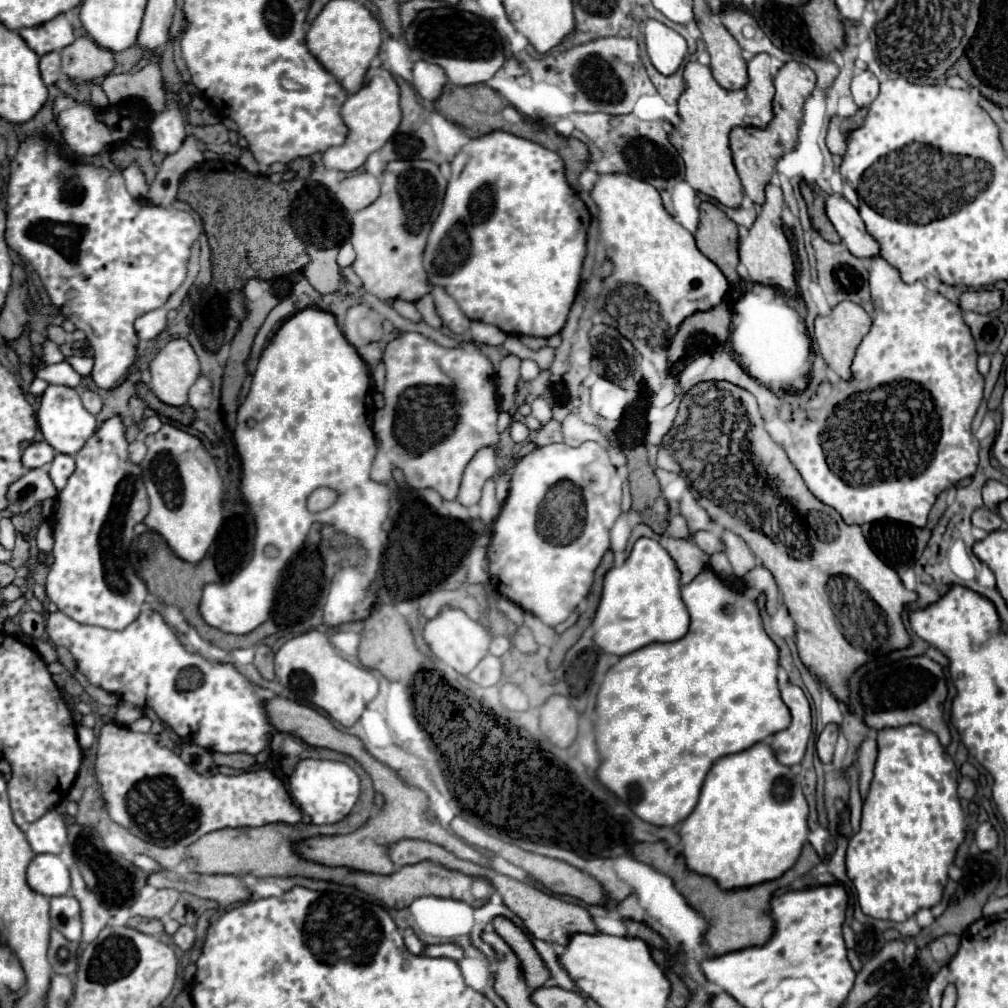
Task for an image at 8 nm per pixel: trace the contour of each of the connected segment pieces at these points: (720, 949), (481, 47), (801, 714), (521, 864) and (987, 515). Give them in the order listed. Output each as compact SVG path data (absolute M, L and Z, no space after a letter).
M666 842L638 844L638 848L640 848L638 852L632 852L634 858L638 858L646 864L652 864L656 870L668 874L674 880L676 888L686 896L690 906L696 908L702 916L706 916L712 922L710 930L704 936L704 940L708 944L708 948L704 948L704 952L706 952L708 958L718 958L718 956L724 956L728 952L736 952L736 950L744 950L744 948L752 948L752 946L764 946L774 934L774 918L770 914L772 892L778 886L792 884L796 878L808 874L820 862L812 844L806 842L804 848L802 848L800 858L796 860L796 864L790 870L786 870L780 878L768 880L768 882L762 882L762 884L756 884L756 886L748 886L748 888L722 890L716 884L716 880L712 880L710 876L700 876L700 874L694 874L692 870L688 870L684 856L676 854Z
M442 6L436 10L422 10L406 30L406 40L412 50L418 50L418 58L444 68L448 82L456 86L472 86L488 82L506 62L502 38L492 22L464 12L454 6Z
M794 684L782 688L782 700L790 708L792 724L786 730L774 734L770 746L774 748L774 754L778 756L780 764L794 766L800 764L804 758L806 744L812 734L812 712L802 688Z
M454 820L454 822L452 822L452 830L454 830L462 840L466 840L468 844L472 844L472 846L476 846L476 848L486 848L486 850L490 850L490 852L494 852L494 854L506 858L510 864L514 864L514 866L526 870L530 876L534 876L538 882L542 882L548 890L552 890L552 892L556 892L556 894L574 896L574 898L578 898L578 900L582 900L582 902L586 902L586 904L594 904L594 906L610 906L610 902L606 900L606 892L604 892L602 884L600 884L596 878L592 878L590 874L586 874L586 872L582 872L582 870L578 870L578 868L574 868L574 866L570 866L570 864L566 864L566 862L562 862L562 860L554 860L554 858L548 858L548 856L540 856L540 854L534 854L534 852L526 852L526 850L522 850L522 848L518 848L518 846L514 846L514 844L508 844L508 842L502 842L502 840L498 840L498 838L494 838L494 836L488 836L488 834L480 832L480 828L468 826L468 824L462 822L462 820Z
M978 508L972 514L972 524L986 532L996 532L1002 528L1002 518L998 516L998 512L994 512L990 508Z

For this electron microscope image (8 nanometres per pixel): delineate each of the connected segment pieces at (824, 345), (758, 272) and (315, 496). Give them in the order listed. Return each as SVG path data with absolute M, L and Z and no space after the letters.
M840 302L836 308L832 308L832 314L826 318L816 318L816 342L820 346L820 352L826 360L826 364L842 378L842 380L850 380L850 376L854 376L850 372L850 364L854 360L854 352L858 348L858 344L864 340L866 332L870 332L870 324L872 318L866 314L866 310L854 302Z
M774 184L766 186L766 202L762 206L762 214L750 228L746 236L739 240L739 263L737 272L745 281L758 282L766 286L782 288L786 298L798 298L798 286L796 286L796 268L794 258L790 250L790 242L784 234L784 222L782 222L782 208L786 206L782 190Z
M318 488L308 498L308 510L322 512L322 510L330 508L336 500L338 500L338 492L334 492L332 488Z

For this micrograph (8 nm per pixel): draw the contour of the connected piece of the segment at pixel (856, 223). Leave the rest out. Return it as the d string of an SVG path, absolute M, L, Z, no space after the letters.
M828 196L826 214L834 224L836 232L840 234L842 242L848 246L848 250L854 256L866 258L866 260L880 256L878 242L866 232L866 226L862 224L862 218L852 204L842 200L840 196Z

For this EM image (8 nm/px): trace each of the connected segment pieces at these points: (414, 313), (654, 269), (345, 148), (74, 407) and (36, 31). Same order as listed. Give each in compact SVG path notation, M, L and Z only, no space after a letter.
M396 300L392 306L394 306L394 310L396 310L400 316L404 316L404 318L408 318L408 320L412 320L412 322L420 322L420 320L422 320L420 314L418 314L418 310L416 310L416 306L414 306L414 302Z
M602 174L590 196L600 210L598 222L604 252L614 262L614 272L604 284L604 294L608 298L608 308L612 310L610 314L616 314L616 318L604 318L604 322L626 336L644 358L662 358L674 338L674 332L678 332L686 316L692 316L694 312L708 312L724 300L728 280L722 272L718 272L718 268L714 268L714 264L710 264L710 260L706 260L706 256L702 256L702 252L698 252L694 236L666 212L654 186L628 174Z
M370 68L366 74L366 84L356 94L350 94L346 98L342 106L342 120L350 128L350 134L342 146L328 148L322 154L322 162L326 168L352 172L352 170L358 170L372 152L380 150L386 144L386 140L396 132L402 120L400 88L392 78L392 74L384 68Z
M50 384L42 396L42 404L36 418L38 418L38 428L44 434L44 440L56 452L68 456L74 456L86 444L86 440L96 432L96 418L82 406L80 392L68 386Z
M64 14L56 16L50 22L44 22L34 28L20 28L18 34L26 40L26 44L38 54L44 56L54 50L62 50L74 42L74 32Z

